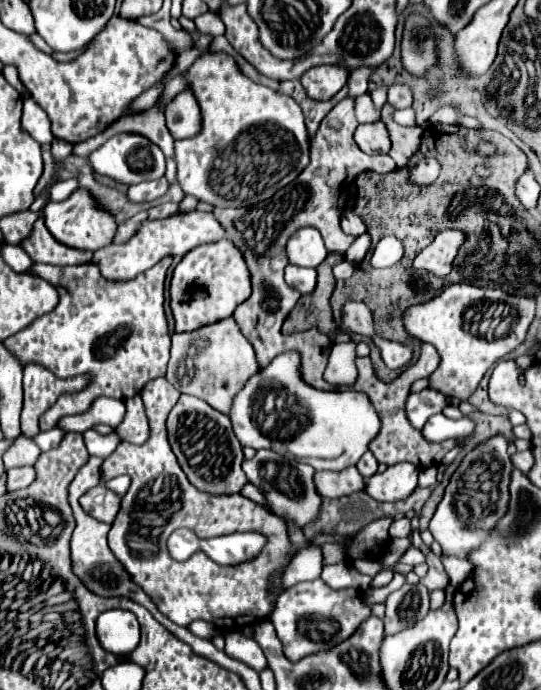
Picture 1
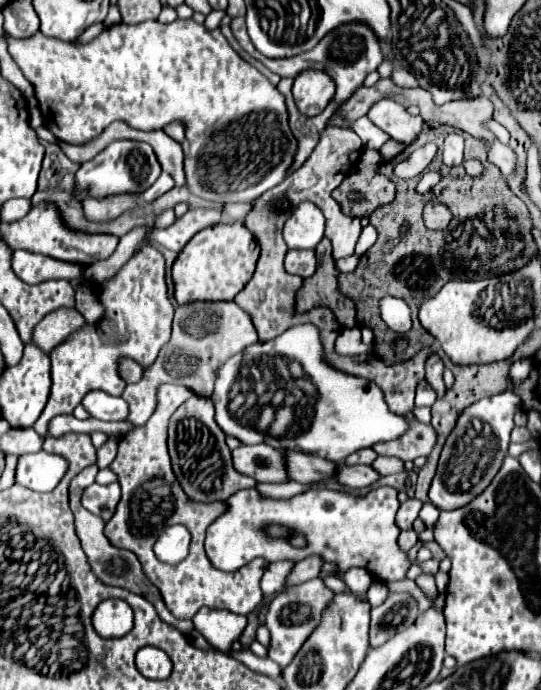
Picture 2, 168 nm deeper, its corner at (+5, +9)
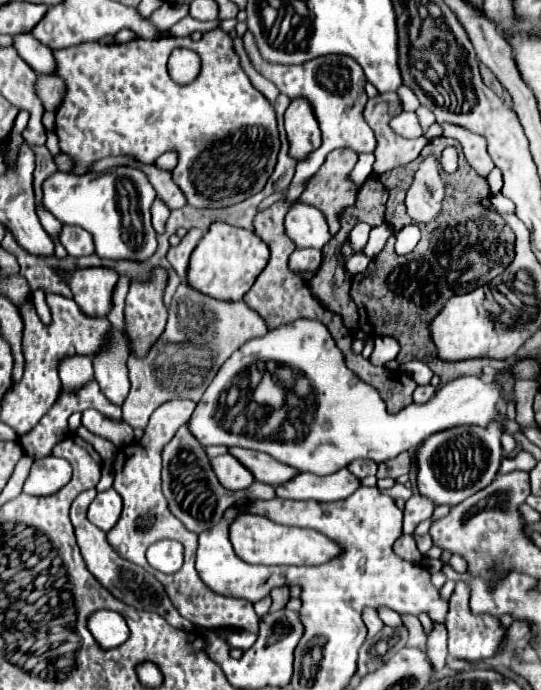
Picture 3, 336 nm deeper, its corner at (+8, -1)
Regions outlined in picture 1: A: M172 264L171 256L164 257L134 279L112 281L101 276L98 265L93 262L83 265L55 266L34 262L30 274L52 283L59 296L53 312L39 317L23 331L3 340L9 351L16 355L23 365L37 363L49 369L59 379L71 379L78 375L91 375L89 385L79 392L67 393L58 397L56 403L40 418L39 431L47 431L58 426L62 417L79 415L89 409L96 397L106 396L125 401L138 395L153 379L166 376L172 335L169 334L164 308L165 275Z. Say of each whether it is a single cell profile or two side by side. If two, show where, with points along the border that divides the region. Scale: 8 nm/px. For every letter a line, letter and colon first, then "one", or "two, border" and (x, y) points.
A: one

